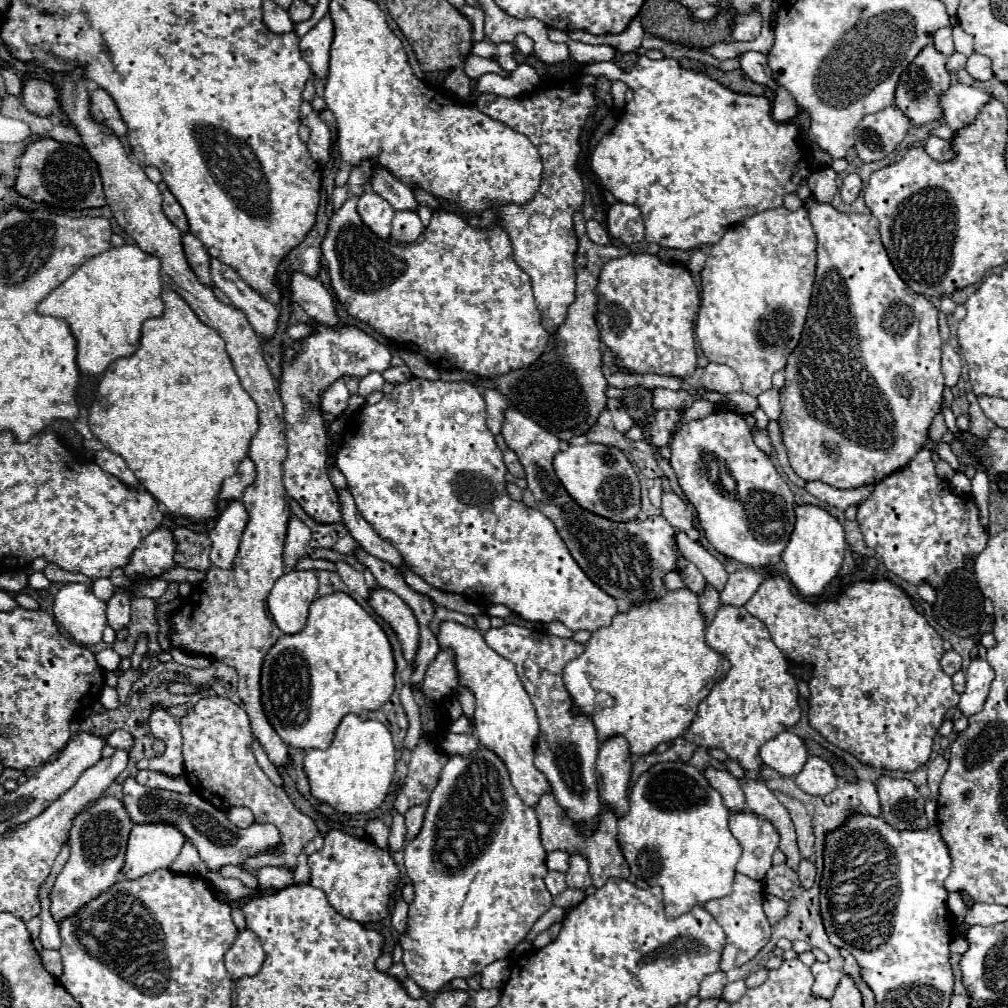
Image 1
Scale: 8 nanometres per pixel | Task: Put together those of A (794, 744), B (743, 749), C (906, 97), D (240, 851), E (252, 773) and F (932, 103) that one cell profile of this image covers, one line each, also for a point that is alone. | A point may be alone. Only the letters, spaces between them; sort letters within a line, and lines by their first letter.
A
B
C F
D
E

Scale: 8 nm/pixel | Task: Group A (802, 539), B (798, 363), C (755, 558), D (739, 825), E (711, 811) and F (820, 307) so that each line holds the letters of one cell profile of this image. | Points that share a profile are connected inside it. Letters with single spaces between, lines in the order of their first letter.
A
B F
C
D
E

